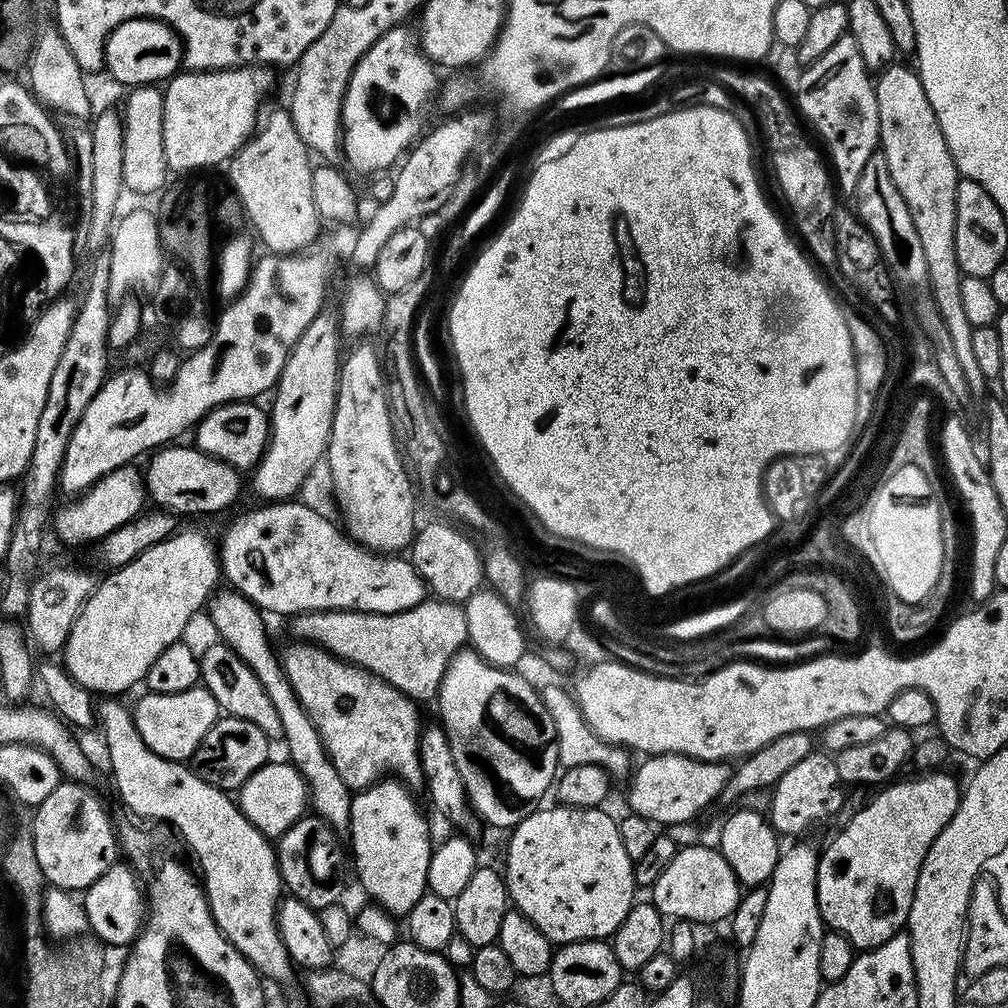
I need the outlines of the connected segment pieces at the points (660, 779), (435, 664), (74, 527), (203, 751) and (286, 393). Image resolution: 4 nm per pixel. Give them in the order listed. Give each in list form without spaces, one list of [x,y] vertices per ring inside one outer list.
[[[677,752],[652,754],[640,764],[640,769],[633,771],[630,776],[632,785],[628,788],[628,804],[633,813],[647,820],[651,820],[660,826],[684,826],[699,814],[703,808],[711,806],[715,800],[719,801],[724,794],[724,788],[728,784],[730,768],[727,763],[715,760],[696,760],[693,756],[679,756]]]
[[[425,598],[421,604],[398,614],[379,616],[373,612],[303,612],[291,621],[292,632],[297,641],[320,645],[340,659],[360,668],[370,670],[390,682],[399,692],[405,692],[410,699],[423,702],[437,695],[450,662],[468,644],[466,614],[459,604],[448,600]]]
[[[125,466],[106,474],[79,498],[72,498],[69,504],[55,509],[54,528],[68,544],[80,544],[83,540],[98,542],[106,534],[118,530],[145,511],[146,480],[136,466]]]
[[[224,714],[214,722],[214,726],[210,726],[210,730],[206,730],[206,738],[202,738],[198,750],[194,750],[190,767],[198,774],[198,778],[210,782],[210,786],[232,794],[240,789],[256,770],[269,763],[268,747],[268,736],[262,734],[262,730],[254,726],[254,722]]]
[[[321,314],[316,316],[306,326],[302,338],[292,348],[286,366],[282,370],[280,380],[274,389],[276,401],[270,407],[270,435],[268,448],[263,458],[256,465],[252,476],[252,488],[261,496],[264,502],[283,502],[297,495],[296,491],[304,484],[304,479],[316,468],[316,463],[325,459],[328,450],[328,435],[332,429],[332,419],[336,409],[336,391],[340,385],[340,366],[342,351],[340,352],[340,321],[335,315]]]

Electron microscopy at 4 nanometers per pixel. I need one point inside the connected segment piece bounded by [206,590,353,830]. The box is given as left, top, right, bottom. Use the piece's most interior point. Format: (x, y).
(237, 620)

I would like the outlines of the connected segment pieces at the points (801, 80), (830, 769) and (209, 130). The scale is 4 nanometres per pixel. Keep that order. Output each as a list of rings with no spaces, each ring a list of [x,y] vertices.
[[[847,34],[838,38],[838,42],[834,42],[834,46],[830,46],[822,58],[818,58],[818,62],[807,65],[801,72],[804,73],[796,80],[795,107],[799,115],[805,121],[808,119],[824,139],[823,147],[827,159],[832,163],[839,189],[841,186],[848,194],[853,193],[866,162],[880,148],[876,85],[870,70],[862,62],[862,54],[858,54],[858,42]]]
[[[814,750],[797,762],[771,789],[770,823],[781,837],[804,838],[815,824],[828,820],[844,804],[846,785],[840,779],[835,759],[823,750]]]
[[[249,66],[246,68],[223,68],[222,70],[214,70],[213,72],[193,72],[191,70],[181,70],[167,81],[166,87],[163,89],[164,109],[162,110],[162,146],[166,150],[166,160],[169,169],[173,172],[186,172],[188,170],[196,170],[198,168],[206,168],[216,164],[223,165],[231,161],[232,157],[239,152],[240,148],[255,133],[258,127],[258,119],[256,120],[256,111],[260,108],[260,103],[268,96],[268,91],[272,88],[272,72],[273,69],[268,66]]]

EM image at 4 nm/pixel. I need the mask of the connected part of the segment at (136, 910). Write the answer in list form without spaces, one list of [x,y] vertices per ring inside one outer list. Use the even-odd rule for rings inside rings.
[[[117,862],[109,866],[106,874],[89,888],[83,889],[82,903],[88,919],[91,935],[101,945],[131,945],[140,934],[146,919],[146,892],[135,871],[127,863]]]

